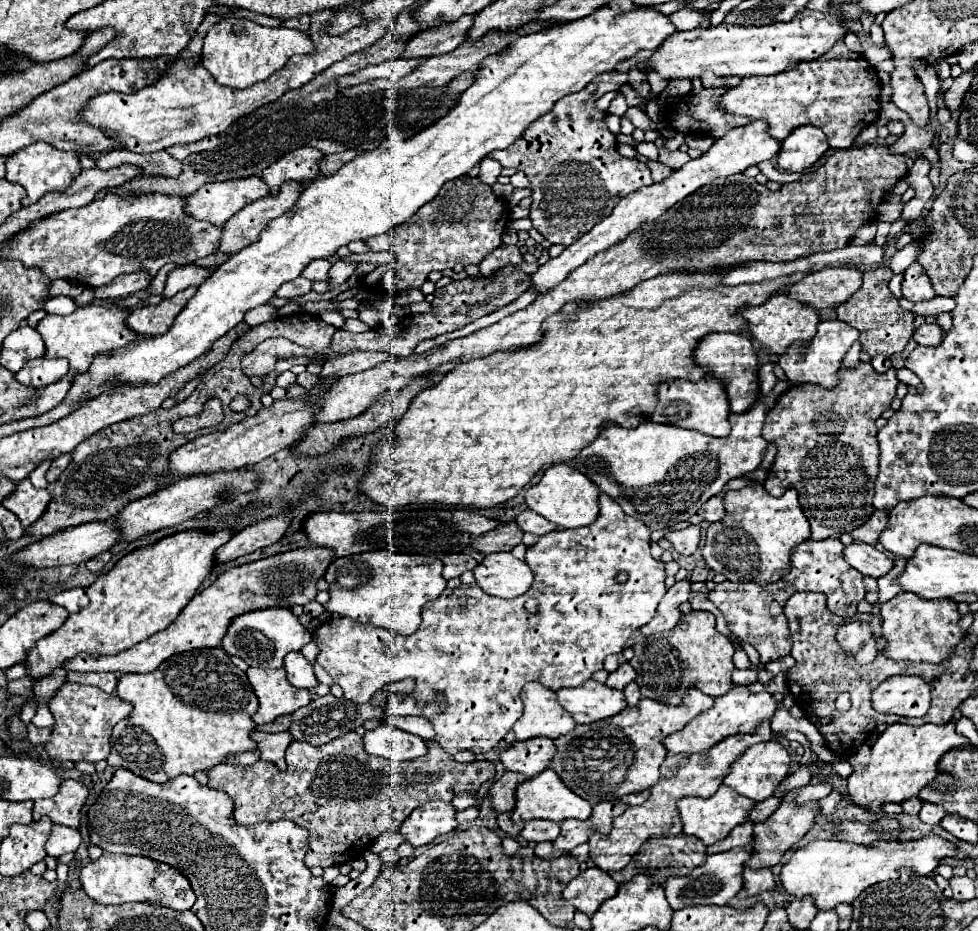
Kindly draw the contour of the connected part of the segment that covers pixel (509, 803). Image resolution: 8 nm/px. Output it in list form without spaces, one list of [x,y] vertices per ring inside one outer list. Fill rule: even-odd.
[[[506,772],[502,778],[498,778],[498,782],[492,784],[490,788],[490,802],[492,802],[492,810],[498,814],[510,812],[514,806],[514,790],[520,782],[524,782],[526,778],[514,772]]]

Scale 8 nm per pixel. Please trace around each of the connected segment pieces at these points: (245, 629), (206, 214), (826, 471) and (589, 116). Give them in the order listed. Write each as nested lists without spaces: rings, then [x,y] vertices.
[[[264,608],[264,610],[252,610],[236,616],[222,638],[222,648],[230,656],[240,656],[248,666],[282,668],[284,656],[290,650],[300,650],[310,640],[312,634],[308,634],[300,626],[298,618],[288,608]]]
[[[258,176],[212,182],[184,200],[184,212],[194,220],[206,220],[222,228],[228,218],[264,196],[268,196],[268,188]]]
[[[860,362],[854,370],[840,368],[838,384],[834,388],[822,388],[818,384],[794,384],[786,390],[774,408],[766,416],[764,438],[776,446],[776,460],[768,472],[764,488],[774,496],[782,496],[788,486],[794,486],[800,494],[802,510],[810,522],[812,538],[838,538],[844,532],[852,532],[862,526],[874,512],[874,482],[878,474],[878,442],[876,442],[876,420],[884,410],[890,408],[890,402],[896,396],[896,368],[890,368],[884,374],[878,374],[870,364]]]
[[[604,72],[604,74],[596,76],[580,92],[574,92],[574,94],[568,94],[568,96],[560,98],[554,104],[554,108],[550,112],[546,112],[544,116],[540,116],[538,120],[534,120],[512,146],[508,146],[504,150],[494,150],[494,152],[488,154],[490,158],[498,160],[502,166],[522,170],[528,176],[530,188],[532,188],[530,218],[532,218],[534,228],[550,244],[570,246],[572,242],[576,242],[576,238],[580,238],[580,234],[592,230],[592,226],[596,222],[606,218],[620,198],[628,196],[630,192],[634,192],[642,186],[652,184],[650,168],[646,164],[642,164],[638,160],[628,160],[628,158],[624,158],[616,152],[616,148],[618,148],[616,136],[602,122],[604,114],[594,108],[594,102],[602,94],[606,94],[610,90],[618,90],[624,82],[628,82],[628,74],[624,74],[624,72],[608,72],[608,74]]]

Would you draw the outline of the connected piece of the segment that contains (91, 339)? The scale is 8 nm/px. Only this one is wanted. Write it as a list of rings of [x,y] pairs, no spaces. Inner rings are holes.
[[[96,304],[78,306],[68,316],[46,314],[36,326],[36,330],[42,336],[44,346],[46,346],[44,358],[66,358],[70,362],[70,368],[74,368],[78,372],[88,370],[88,366],[96,354],[106,354],[106,352],[118,350],[138,336],[126,328],[126,318],[128,318],[128,310],[120,310],[116,306],[96,306]]]

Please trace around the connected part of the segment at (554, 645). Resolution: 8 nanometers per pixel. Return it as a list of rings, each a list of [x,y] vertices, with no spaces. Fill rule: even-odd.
[[[600,494],[600,514],[590,526],[554,530],[540,536],[534,546],[528,546],[524,560],[534,572],[534,584],[530,586],[528,594],[536,596],[538,600],[536,614],[524,610],[528,594],[514,600],[502,600],[486,594],[478,586],[460,586],[454,590],[446,588],[436,600],[422,608],[422,624],[410,636],[392,634],[390,630],[372,624],[360,624],[348,616],[322,622],[314,630],[320,650],[316,662],[324,666],[332,680],[344,690],[344,698],[356,704],[370,702],[374,692],[386,682],[414,678],[414,696],[408,696],[402,702],[402,714],[426,716],[436,732],[434,740],[448,754],[462,748],[472,750],[474,754],[492,750],[520,718],[520,690],[526,682],[542,682],[542,686],[550,690],[580,686],[604,666],[604,658],[608,654],[618,654],[624,650],[634,630],[654,618],[656,606],[666,594],[664,562],[654,560],[650,554],[650,528],[644,522],[628,516],[606,494]],[[622,572],[628,576],[624,584],[616,580],[616,576]],[[436,690],[446,694],[448,708],[444,712],[438,712],[438,708],[432,704]],[[418,700],[426,702],[426,706],[418,706]]]

